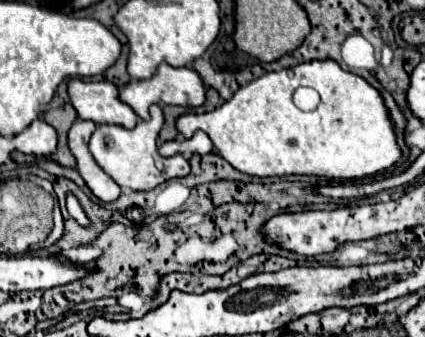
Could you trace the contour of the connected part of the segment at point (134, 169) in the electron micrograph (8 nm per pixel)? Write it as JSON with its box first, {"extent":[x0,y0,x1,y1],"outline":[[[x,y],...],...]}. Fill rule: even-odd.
{"extent":[90,106,190,190],"outline":[[[160,106],[150,108],[150,120],[144,122],[140,120],[136,128],[126,130],[120,126],[110,126],[110,124],[100,124],[90,140],[90,152],[98,166],[120,186],[120,188],[130,188],[130,190],[152,190],[158,184],[172,180],[172,178],[184,178],[190,174],[190,164],[184,156],[172,156],[164,158],[158,154],[158,132],[164,124],[164,116]],[[104,138],[110,138],[110,144],[106,146]]]}

